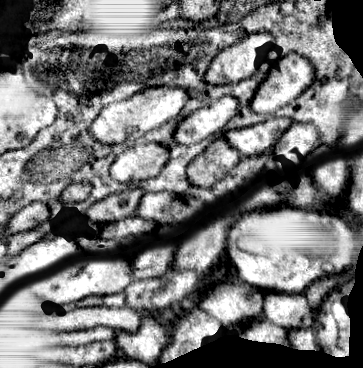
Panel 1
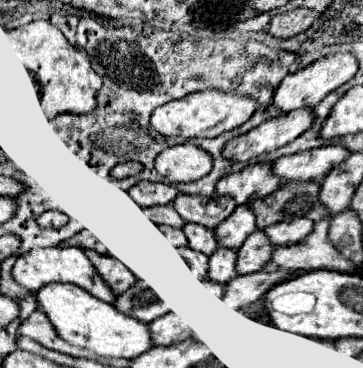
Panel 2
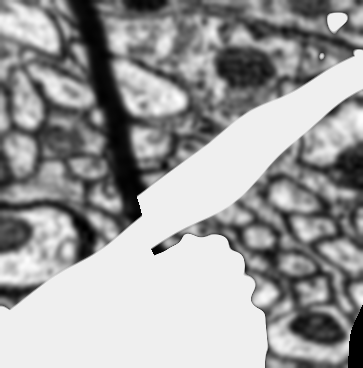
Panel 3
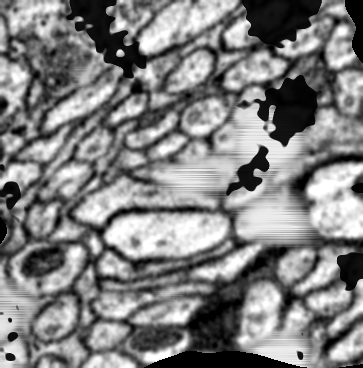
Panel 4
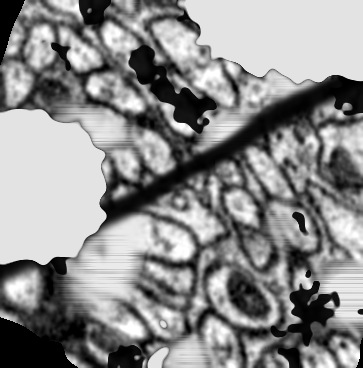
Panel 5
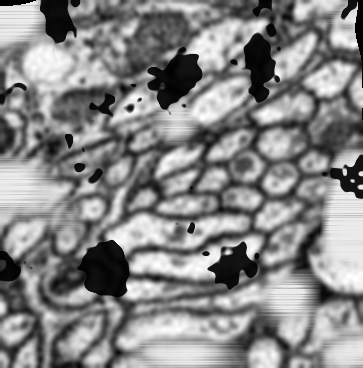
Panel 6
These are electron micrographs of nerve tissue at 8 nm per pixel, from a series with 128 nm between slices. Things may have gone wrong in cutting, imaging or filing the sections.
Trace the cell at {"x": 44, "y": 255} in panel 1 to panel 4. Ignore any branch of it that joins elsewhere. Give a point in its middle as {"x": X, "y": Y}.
{"x": 124, "y": 195}

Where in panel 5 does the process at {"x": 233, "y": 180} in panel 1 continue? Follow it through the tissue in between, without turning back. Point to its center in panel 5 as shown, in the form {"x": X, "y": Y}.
{"x": 59, "y": 90}

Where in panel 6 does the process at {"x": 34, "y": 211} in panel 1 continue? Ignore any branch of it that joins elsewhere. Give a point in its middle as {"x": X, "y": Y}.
{"x": 117, "y": 173}

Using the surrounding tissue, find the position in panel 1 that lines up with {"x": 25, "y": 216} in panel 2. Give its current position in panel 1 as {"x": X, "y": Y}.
{"x": 19, "y": 209}

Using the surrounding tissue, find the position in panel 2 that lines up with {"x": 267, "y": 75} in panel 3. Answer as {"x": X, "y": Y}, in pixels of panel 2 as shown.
{"x": 100, "y": 63}

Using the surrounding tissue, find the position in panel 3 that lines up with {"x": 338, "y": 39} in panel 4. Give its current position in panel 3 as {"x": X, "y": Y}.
{"x": 10, "y": 80}

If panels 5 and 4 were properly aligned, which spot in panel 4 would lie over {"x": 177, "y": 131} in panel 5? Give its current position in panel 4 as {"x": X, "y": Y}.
{"x": 198, "y": 79}

